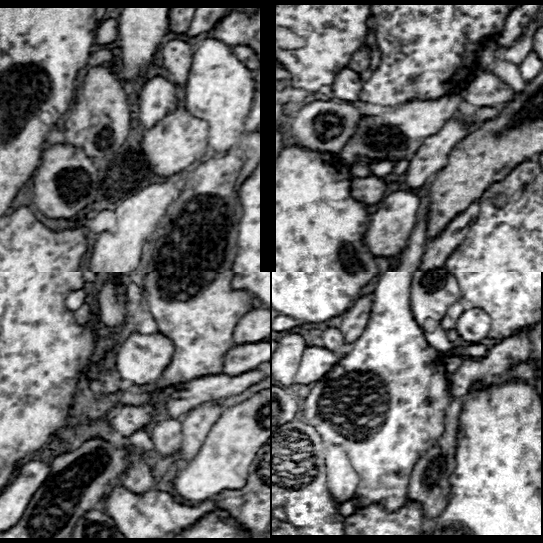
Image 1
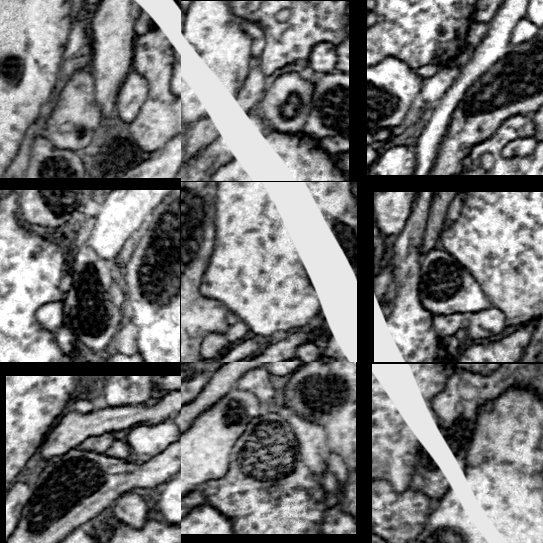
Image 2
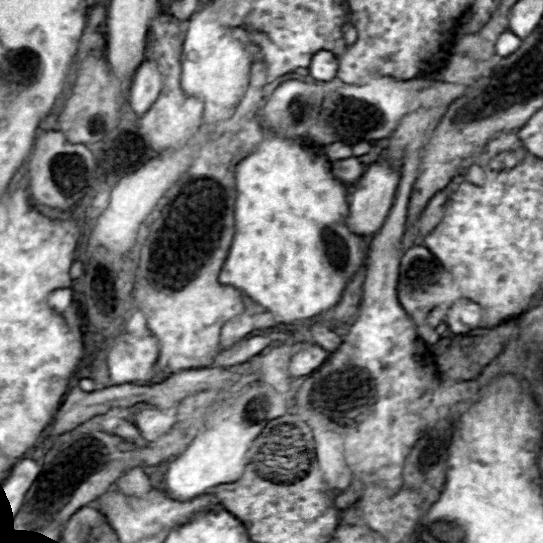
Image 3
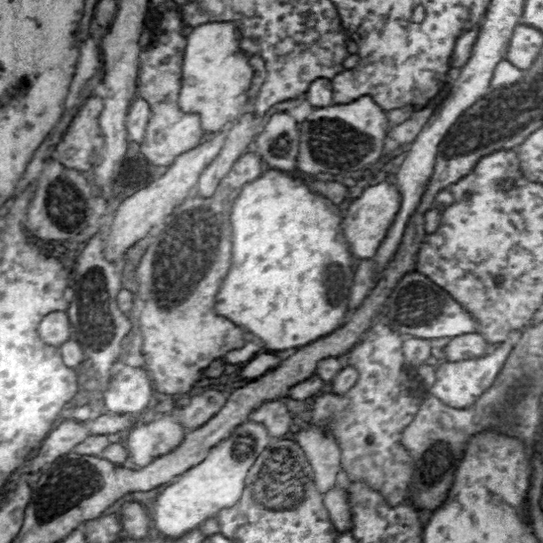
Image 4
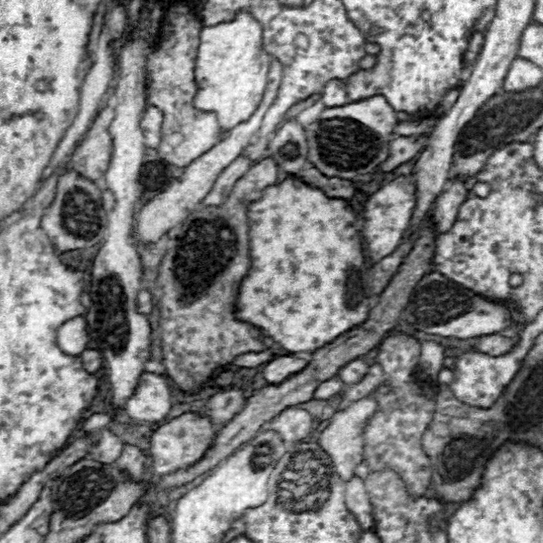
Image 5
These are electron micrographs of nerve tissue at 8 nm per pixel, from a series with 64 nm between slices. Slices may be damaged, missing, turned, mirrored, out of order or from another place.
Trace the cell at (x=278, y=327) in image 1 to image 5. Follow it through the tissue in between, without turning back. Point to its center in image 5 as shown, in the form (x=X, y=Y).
(x=246, y=360)

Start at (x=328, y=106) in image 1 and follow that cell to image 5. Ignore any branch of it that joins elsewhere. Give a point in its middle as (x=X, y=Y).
(x=289, y=148)

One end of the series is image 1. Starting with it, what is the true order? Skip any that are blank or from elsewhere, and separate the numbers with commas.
1, 3, 2, 4, 5

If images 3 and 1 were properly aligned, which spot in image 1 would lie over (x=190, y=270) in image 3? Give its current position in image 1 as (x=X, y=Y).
(x=203, y=276)

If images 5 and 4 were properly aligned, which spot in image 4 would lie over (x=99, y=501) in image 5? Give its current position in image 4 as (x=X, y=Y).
(x=77, y=495)

